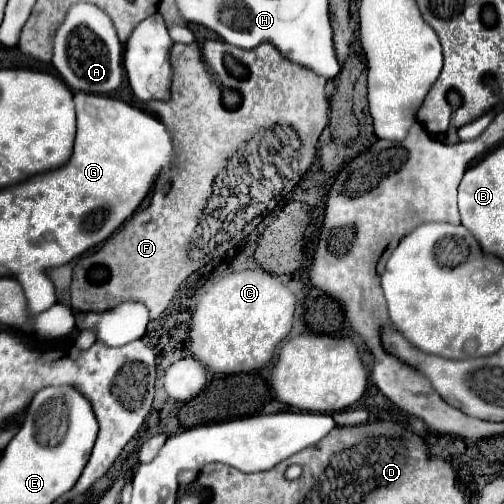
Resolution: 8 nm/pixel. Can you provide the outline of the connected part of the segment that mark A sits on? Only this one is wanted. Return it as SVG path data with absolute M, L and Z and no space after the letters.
M76 3L68 9L64 23L54 37L52 65L60 77L74 89L84 93L110 93L122 81L122 51L112 19L92 3Z

